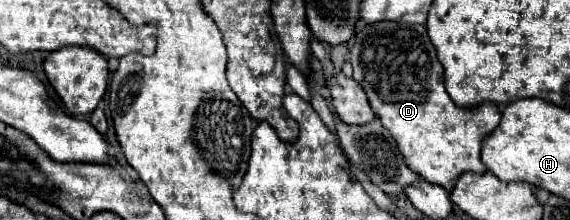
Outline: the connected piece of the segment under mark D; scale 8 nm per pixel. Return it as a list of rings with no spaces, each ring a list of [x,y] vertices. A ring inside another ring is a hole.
[[[380,21],[364,25],[350,49],[354,79],[364,87],[372,111],[392,133],[406,165],[422,179],[452,191],[462,173],[486,173],[480,159],[482,139],[500,123],[496,105],[460,109],[444,89],[442,65],[428,39],[426,25]]]

